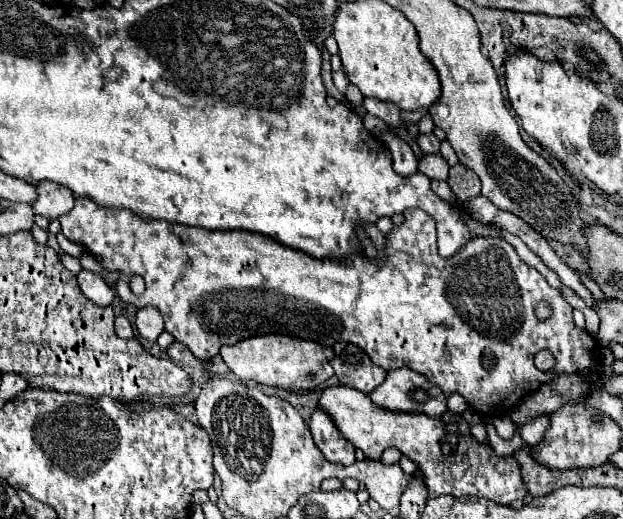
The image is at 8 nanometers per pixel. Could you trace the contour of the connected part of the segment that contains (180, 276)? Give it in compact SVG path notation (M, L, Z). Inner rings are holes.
M83 196L75 198L75 208L61 216L61 232L73 240L83 244L91 256L95 256L107 270L115 270L119 272L119 280L117 280L117 292L121 296L123 302L131 302L135 308L143 308L143 306L155 306L165 320L165 330L181 344L185 344L191 354L195 358L201 360L211 360L221 346L225 344L237 344L237 340L241 338L251 338L257 334L293 334L297 338L303 340L313 340L319 342L323 346L333 346L339 340L345 342L353 342L359 348L363 348L369 358L381 366L385 372L391 372L395 368L411 368L423 376L427 376L433 384L437 384L445 396L451 396L453 392L461 394L469 406L477 408L483 414L491 414L493 408L509 408L511 404L515 404L519 398L523 398L523 394L531 394L533 390L537 390L543 382L553 380L557 374L575 374L575 372L585 372L591 370L599 360L599 344L595 342L595 338L585 332L579 330L573 324L573 308L563 300L561 292L551 288L547 284L547 280L529 264L525 264L517 252L513 250L511 244L507 244L501 238L473 238L469 240L469 244L465 244L465 248L461 248L461 252L457 252L457 256L451 258L443 258L437 252L437 230L433 224L433 218L427 212L421 210L405 210L403 212L405 222L401 226L395 226L387 236L385 236L385 248L383 248L383 256L371 260L369 256L365 256L363 252L355 252L351 258L345 260L311 260L309 256L305 256L305 252L297 252L293 248L283 248L283 244L277 244L277 240L269 240L269 236L253 236L251 232L201 232L201 228L185 228L183 224L165 224L165 220L137 220L137 216L133 216L133 212L125 212L121 208L97 208L97 204L93 204L93 200L85 200ZM131 274L141 274L145 278L145 292L141 296L135 296L129 288L129 278ZM539 300L547 300L553 306L553 316L547 320L539 320L535 316L535 306L539 304ZM539 350L551 350L553 358L555 358L555 366L549 372L541 372L535 368L533 358Z

